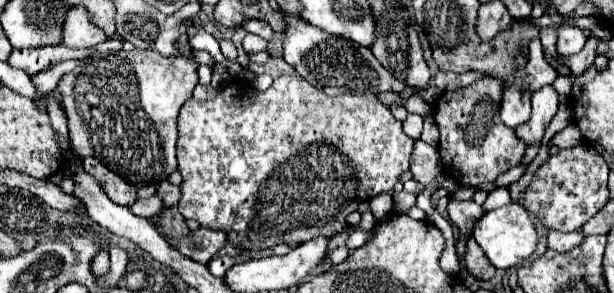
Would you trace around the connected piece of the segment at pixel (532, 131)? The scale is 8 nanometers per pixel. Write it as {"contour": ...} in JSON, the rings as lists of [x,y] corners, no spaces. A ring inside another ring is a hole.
{"contour":[[[547,84],[531,94],[531,104],[533,104],[533,114],[531,114],[529,124],[523,124],[521,128],[515,130],[517,136],[521,140],[525,140],[527,144],[535,144],[543,138],[549,122],[557,114],[559,94],[555,92],[555,88],[551,84]]]}

